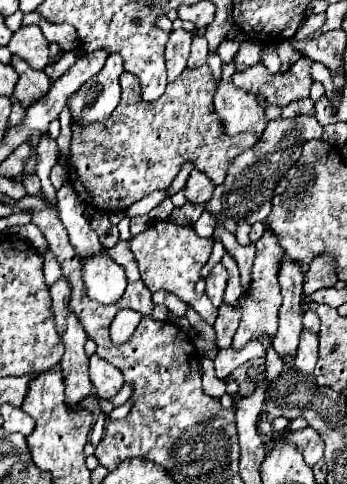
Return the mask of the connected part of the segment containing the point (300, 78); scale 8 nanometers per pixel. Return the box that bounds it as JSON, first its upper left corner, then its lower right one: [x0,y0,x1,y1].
[232,58,314,106]

